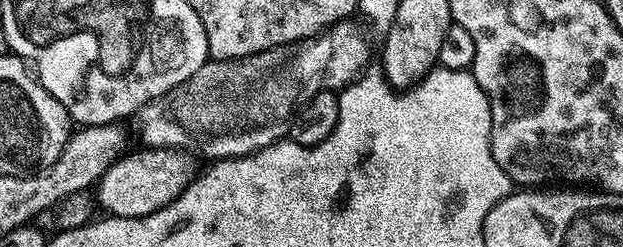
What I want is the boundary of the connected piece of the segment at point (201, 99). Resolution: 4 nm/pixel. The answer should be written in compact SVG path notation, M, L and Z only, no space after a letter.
M346 20L336 22L334 26L328 30L321 31L315 38L305 38L301 42L292 42L290 46L276 46L273 50L265 50L261 54L252 54L251 56L243 56L242 58L232 58L226 62L207 61L203 64L203 68L199 68L199 72L195 72L193 78L189 78L183 84L179 84L171 92L167 92L164 98L157 98L153 102L147 103L143 109L139 111L139 119L141 118L141 138L146 147L167 146L179 150L197 152L201 149L203 153L209 157L209 160L228 160L230 158L242 158L244 154L253 154L257 150L261 150L264 146L271 146L275 142L282 141L288 135L289 129L293 127L293 120L297 113L307 105L319 92L324 90L332 90L340 92L354 81L366 69L365 61L369 58L369 42L365 39L365 34L356 26L356 21Z

